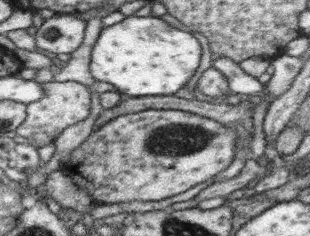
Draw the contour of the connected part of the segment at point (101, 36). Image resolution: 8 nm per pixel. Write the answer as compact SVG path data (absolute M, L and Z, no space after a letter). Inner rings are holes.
M130 16L111 25L103 27L96 38L90 51L88 71L90 77L96 81L103 81L113 85L119 93L125 93L129 97L145 97L145 95L174 95L179 91L195 73L201 61L201 47L195 37L189 35L189 31L179 31L169 27L168 18L134 17Z

